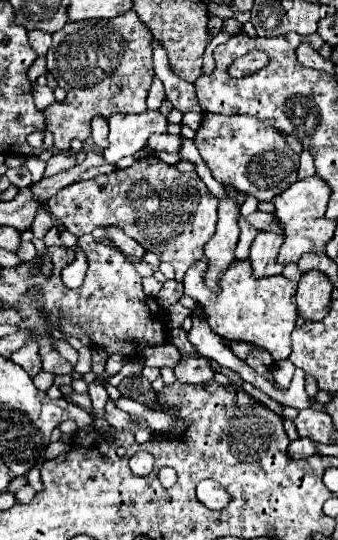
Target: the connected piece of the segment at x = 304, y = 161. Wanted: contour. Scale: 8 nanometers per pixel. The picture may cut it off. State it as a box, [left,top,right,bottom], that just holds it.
[299,151,315,179]

